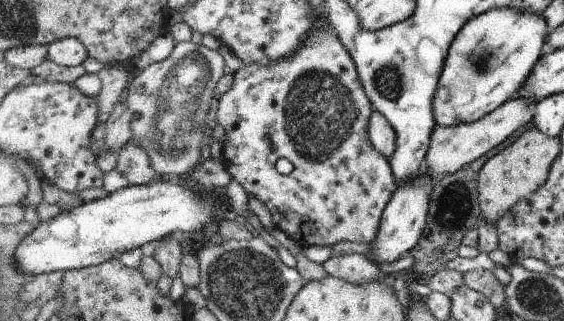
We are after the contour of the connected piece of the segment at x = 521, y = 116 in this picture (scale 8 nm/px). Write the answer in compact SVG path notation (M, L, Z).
M521 98L510 99L506 104L496 108L494 112L490 112L487 116L481 117L471 124L458 124L447 128L436 127L435 131L432 132L430 147L427 149L423 165L425 175L434 180L438 177L460 173L464 169L464 165L486 155L488 151L492 151L494 147L504 143L516 129L520 129L522 125L531 121L532 115L528 108L532 103L534 102Z

